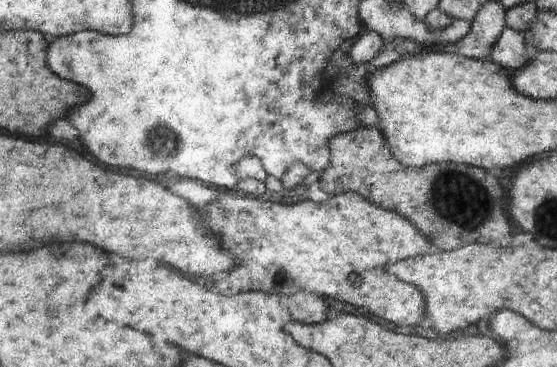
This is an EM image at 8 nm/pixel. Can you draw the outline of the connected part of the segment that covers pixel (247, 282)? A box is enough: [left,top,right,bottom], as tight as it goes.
[200,190,430,326]

